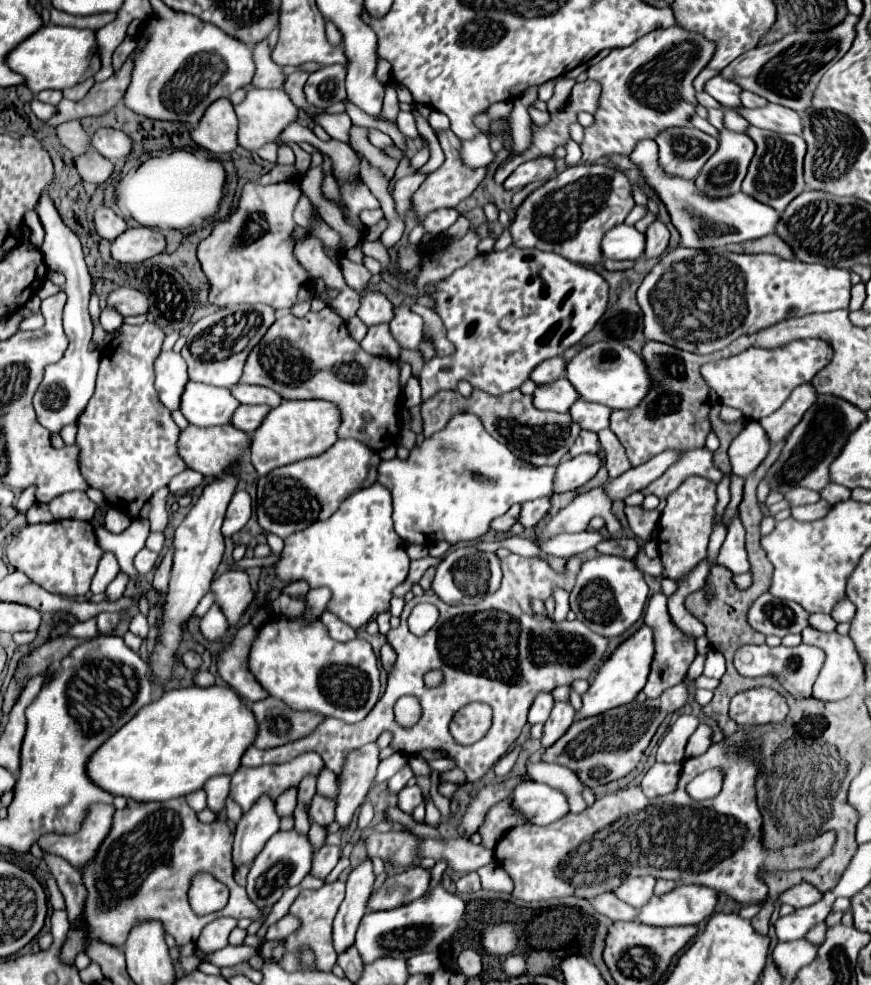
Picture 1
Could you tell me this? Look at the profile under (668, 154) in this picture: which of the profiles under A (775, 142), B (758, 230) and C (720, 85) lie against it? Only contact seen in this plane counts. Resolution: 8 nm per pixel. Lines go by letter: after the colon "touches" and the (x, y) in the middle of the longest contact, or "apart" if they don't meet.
A: apart
B: touches (664, 169)
C: apart

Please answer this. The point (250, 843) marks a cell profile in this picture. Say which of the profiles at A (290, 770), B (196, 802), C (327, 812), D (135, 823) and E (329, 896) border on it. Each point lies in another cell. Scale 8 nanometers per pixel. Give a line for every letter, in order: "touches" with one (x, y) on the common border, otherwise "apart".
A: touches (258, 799)
B: apart
C: apart
D: touches (232, 851)
E: apart

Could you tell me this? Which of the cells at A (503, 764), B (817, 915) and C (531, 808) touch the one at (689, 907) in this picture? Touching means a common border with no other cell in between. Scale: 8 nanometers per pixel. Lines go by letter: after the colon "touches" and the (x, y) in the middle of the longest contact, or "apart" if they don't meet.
A: apart
B: apart
C: apart

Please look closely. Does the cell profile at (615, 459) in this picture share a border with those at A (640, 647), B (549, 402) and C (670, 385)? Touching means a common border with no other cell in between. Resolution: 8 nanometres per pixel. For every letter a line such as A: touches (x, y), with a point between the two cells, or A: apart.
A: apart
B: apart
C: touches (621, 445)

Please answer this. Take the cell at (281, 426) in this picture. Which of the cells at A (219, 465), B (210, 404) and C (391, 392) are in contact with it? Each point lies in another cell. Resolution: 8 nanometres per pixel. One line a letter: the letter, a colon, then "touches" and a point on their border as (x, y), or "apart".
A: touches (249, 444)
B: apart
C: touches (321, 399)

